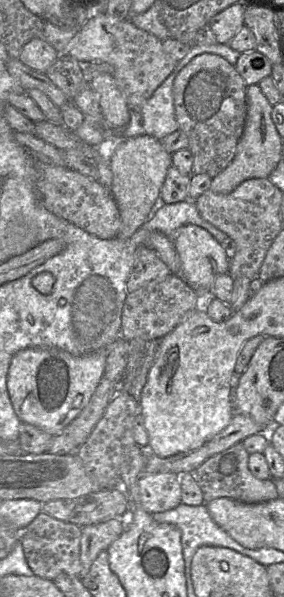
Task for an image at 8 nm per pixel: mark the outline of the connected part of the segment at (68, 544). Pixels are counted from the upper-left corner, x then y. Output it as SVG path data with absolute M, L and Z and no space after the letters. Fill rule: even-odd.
M41 511L21 532L21 543L26 561L33 575L54 581L60 574L83 578L80 560L81 527L61 521Z

